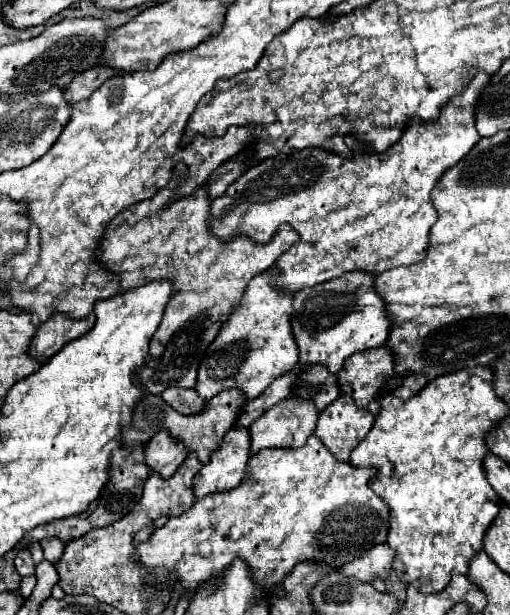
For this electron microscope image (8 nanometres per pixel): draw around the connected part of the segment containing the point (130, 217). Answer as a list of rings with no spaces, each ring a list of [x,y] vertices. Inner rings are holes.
[[[178,164],[172,182],[160,188],[156,196],[124,208],[110,222],[110,228],[106,228],[98,250],[102,266],[120,276],[122,292],[162,278],[174,282],[164,320],[150,342],[148,360],[140,370],[142,384],[152,394],[160,394],[170,386],[196,386],[198,364],[228,316],[238,308],[248,282],[256,274],[268,270],[290,246],[300,242],[298,232],[288,224],[280,224],[272,240],[266,244],[258,244],[246,234],[236,234],[230,242],[224,242],[210,230],[210,198],[206,186],[198,186],[190,196],[172,200],[180,178],[186,172],[186,166]]]

